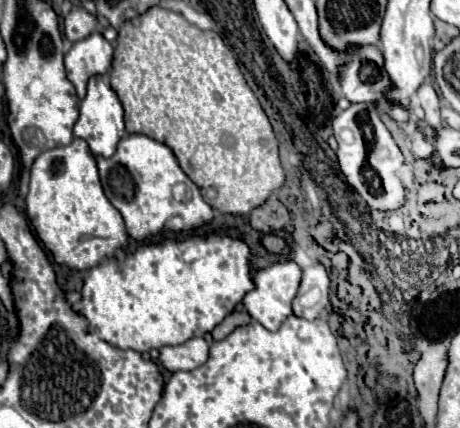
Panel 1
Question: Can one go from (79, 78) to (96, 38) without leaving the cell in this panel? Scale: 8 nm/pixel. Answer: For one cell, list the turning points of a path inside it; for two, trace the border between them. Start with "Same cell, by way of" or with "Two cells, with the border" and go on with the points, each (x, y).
Same cell, by way of (76, 57)

